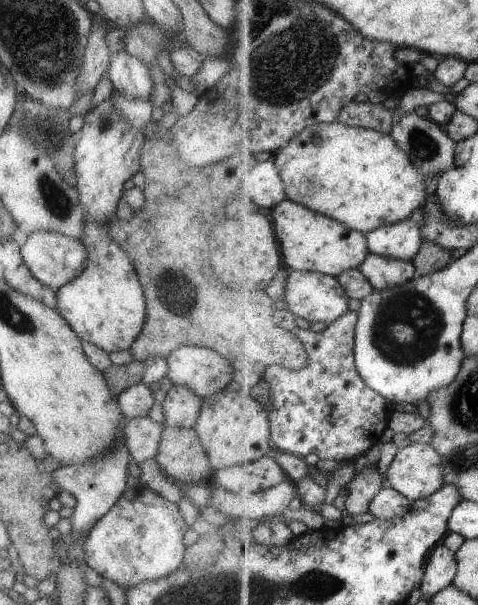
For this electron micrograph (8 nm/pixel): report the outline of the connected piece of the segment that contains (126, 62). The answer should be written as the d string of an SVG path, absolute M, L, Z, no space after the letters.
M125 50L110 53L106 71L113 91L125 98L138 98L150 102L152 84L147 65Z

